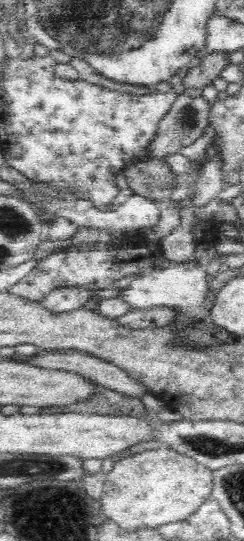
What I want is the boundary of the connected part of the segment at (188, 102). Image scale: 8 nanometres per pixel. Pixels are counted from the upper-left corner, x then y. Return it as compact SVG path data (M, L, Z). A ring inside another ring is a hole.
M179 95L176 106L160 122L158 138L152 144L152 157L163 159L184 147L192 146L206 134L213 104L204 99Z

